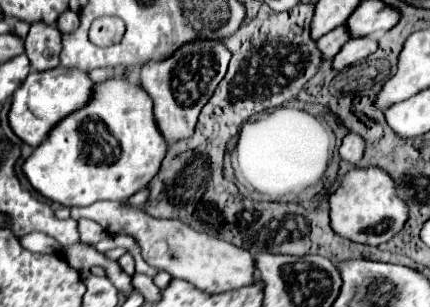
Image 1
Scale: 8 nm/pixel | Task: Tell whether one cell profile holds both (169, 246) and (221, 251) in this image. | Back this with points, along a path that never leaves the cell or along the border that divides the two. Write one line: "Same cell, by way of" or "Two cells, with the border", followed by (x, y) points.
Same cell, by way of (195, 251)

